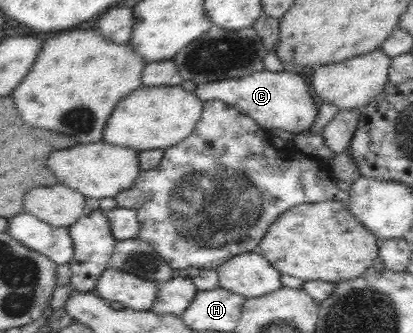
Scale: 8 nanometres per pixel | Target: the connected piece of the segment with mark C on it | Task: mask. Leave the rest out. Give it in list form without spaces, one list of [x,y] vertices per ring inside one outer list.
[[[265,69],[249,76],[206,82],[197,85],[194,93],[199,100],[223,101],[234,106],[237,111],[250,116],[261,128],[287,130],[293,134],[307,132],[318,111],[315,98],[309,93],[307,78],[291,71],[269,72]]]

